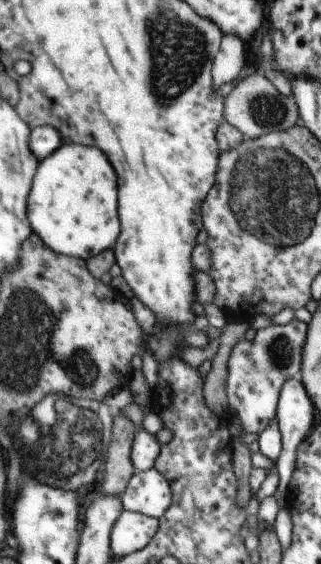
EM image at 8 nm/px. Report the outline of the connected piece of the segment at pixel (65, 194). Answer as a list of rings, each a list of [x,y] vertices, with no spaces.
[[[63,143],[50,158],[43,159],[43,167],[39,167],[39,175],[35,175],[35,191],[30,193],[33,233],[55,252],[87,261],[102,254],[105,249],[113,249],[119,237],[117,175],[97,147]]]

